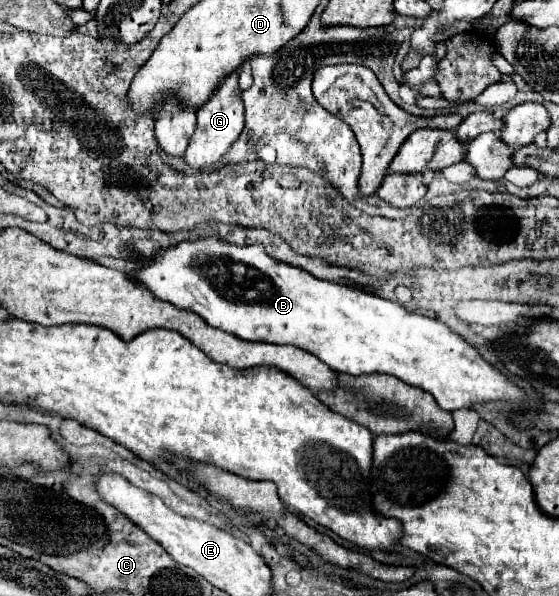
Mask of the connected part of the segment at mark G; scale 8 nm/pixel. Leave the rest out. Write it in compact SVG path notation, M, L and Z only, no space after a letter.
M234 72L228 78L224 78L224 82L218 86L218 90L212 94L212 98L202 108L196 110L196 116L198 116L196 132L184 154L184 160L190 168L194 168L194 170L216 168L220 164L222 156L234 144L234 140L238 140L238 136L244 128L244 106L242 106L240 96L236 94L236 88L238 88L238 74Z

